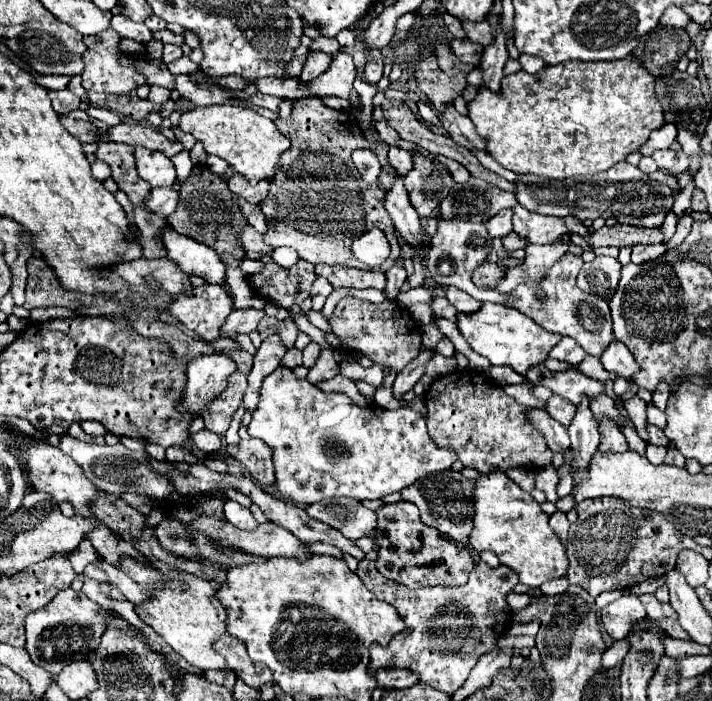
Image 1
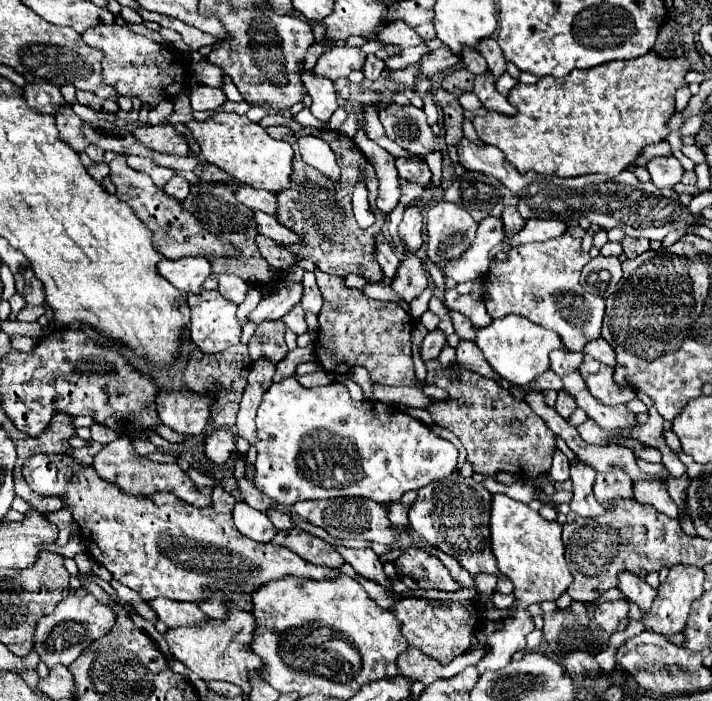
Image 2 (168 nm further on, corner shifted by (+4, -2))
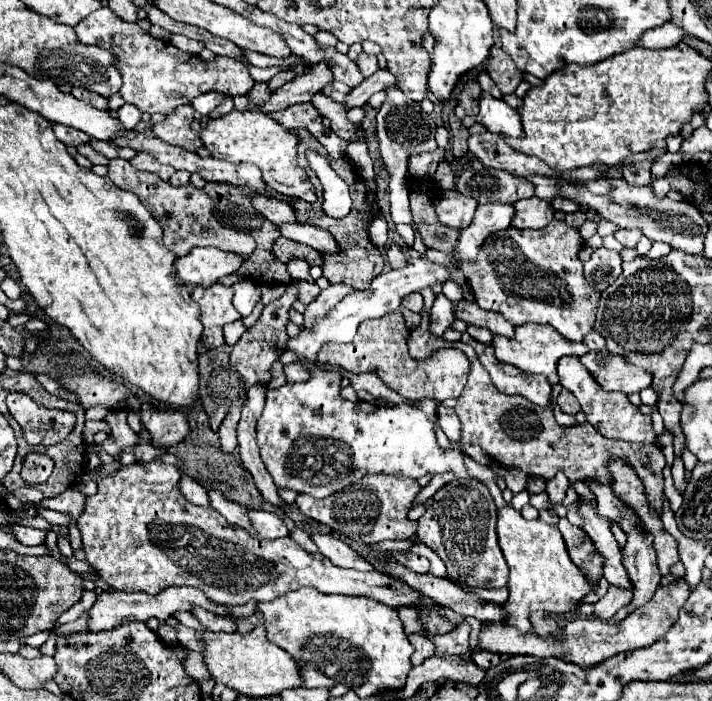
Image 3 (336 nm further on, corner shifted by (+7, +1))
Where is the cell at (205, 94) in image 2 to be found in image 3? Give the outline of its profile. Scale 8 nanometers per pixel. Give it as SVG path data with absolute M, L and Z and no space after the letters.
M206 92L206 94L198 96L198 100L194 100L192 106L194 106L196 112L200 112L202 116L206 116L206 114L210 114L222 100L224 100L224 94L220 94L220 92Z

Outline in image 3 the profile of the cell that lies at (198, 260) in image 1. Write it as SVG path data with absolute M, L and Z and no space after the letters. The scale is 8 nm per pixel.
M244 280L232 286L234 290L234 306L242 316L250 316L254 306L260 300L260 284L254 280Z

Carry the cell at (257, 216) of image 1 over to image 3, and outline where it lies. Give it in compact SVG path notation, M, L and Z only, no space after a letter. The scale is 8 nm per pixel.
M282 224L280 234L290 238L290 240L312 246L318 252L332 252L334 254L340 250L340 246L336 244L336 240L330 232L316 228L316 226L310 226L310 224Z

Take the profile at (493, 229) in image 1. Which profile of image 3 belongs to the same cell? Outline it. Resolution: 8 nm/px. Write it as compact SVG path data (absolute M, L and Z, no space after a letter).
M526 198L518 200L516 204L516 216L512 220L512 226L516 228L544 228L554 220L554 208L546 204L546 200L540 198Z

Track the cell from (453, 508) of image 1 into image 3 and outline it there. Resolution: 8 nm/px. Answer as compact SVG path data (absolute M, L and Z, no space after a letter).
M452 480L446 484L442 490L434 494L436 502L426 510L426 514L418 520L418 540L432 548L442 562L446 564L448 578L460 584L468 584L474 588L502 588L509 580L509 568L502 550L498 546L498 536L496 536L496 506L494 500L488 492L488 488L480 482L470 482L470 484L458 484Z

